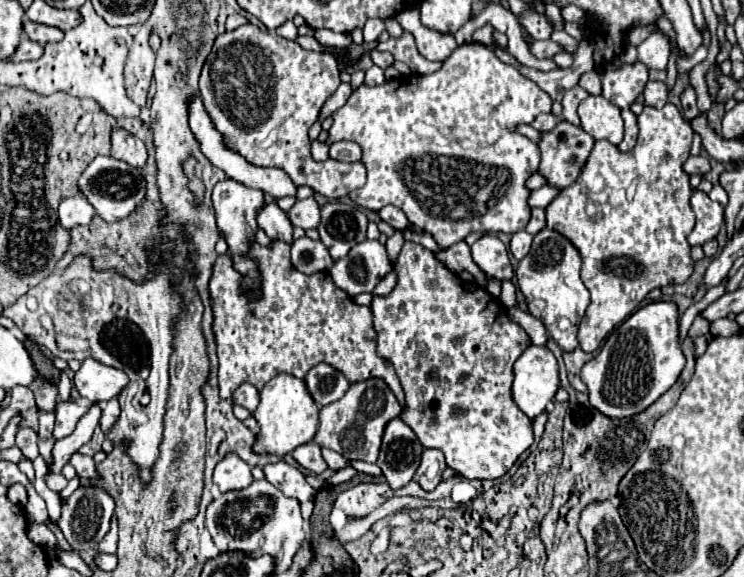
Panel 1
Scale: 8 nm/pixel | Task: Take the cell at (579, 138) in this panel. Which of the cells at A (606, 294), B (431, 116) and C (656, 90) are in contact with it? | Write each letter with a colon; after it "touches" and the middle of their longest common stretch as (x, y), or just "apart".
A: touches (581, 169)
B: touches (540, 156)
C: apart

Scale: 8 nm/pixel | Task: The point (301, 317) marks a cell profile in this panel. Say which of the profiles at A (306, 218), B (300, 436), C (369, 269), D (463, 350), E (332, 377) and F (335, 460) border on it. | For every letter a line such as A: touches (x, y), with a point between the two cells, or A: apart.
A: apart
B: touches (278, 374)
C: touches (338, 286)
D: touches (386, 358)
E: touches (333, 368)
F: apart

